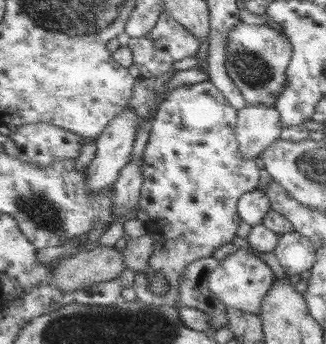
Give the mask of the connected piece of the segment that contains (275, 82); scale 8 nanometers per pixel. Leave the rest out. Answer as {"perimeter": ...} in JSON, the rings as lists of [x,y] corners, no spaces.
{"perimeter":[[[240,22],[233,27],[229,35],[228,72],[229,77],[240,88],[241,94],[249,105],[267,105],[276,107],[283,90],[288,86],[288,67],[290,66],[293,47],[282,31],[269,25],[249,25]]]}

